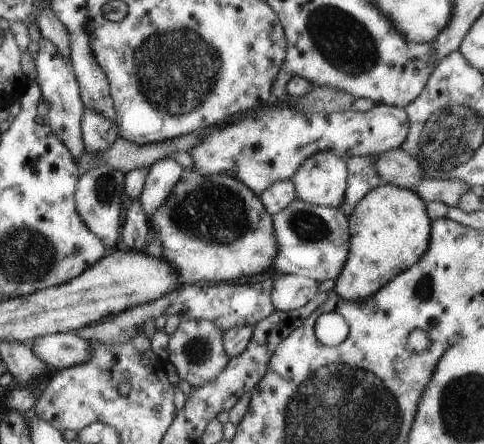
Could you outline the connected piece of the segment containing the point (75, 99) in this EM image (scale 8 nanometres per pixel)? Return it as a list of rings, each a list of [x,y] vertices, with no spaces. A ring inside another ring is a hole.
[[[40,37],[37,42],[38,51],[33,60],[36,68],[34,81],[38,84],[41,99],[48,109],[44,122],[48,124],[51,132],[66,146],[74,160],[78,160],[84,152],[81,138],[81,119],[84,106],[80,99],[80,90],[77,79],[70,73],[67,63],[60,57],[56,46],[46,38]]]

